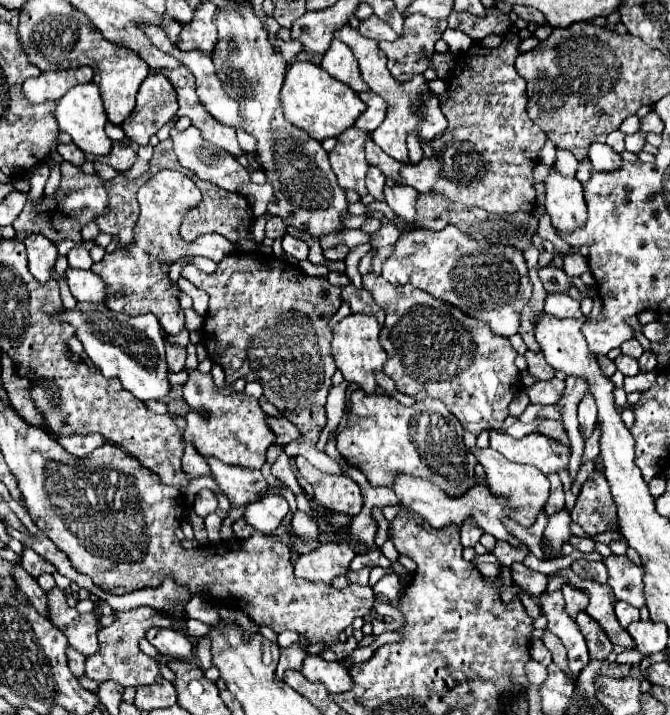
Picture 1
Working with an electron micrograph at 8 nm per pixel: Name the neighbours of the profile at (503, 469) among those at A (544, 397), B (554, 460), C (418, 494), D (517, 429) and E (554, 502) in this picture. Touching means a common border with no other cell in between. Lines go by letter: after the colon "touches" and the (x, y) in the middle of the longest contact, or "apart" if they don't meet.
A: apart
B: touches (517, 463)
C: touches (499, 496)
D: apart
E: touches (549, 492)

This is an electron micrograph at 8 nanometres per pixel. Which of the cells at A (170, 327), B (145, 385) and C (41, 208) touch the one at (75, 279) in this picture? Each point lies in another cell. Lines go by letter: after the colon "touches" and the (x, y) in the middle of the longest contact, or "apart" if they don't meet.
A: touches (103, 283)
B: touches (91, 302)
C: apart

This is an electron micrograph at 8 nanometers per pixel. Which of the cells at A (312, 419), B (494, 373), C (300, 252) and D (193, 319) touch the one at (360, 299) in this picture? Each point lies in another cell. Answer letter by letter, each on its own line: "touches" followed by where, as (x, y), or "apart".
A: touches (341, 295)
B: touches (377, 303)
C: apart
D: apart

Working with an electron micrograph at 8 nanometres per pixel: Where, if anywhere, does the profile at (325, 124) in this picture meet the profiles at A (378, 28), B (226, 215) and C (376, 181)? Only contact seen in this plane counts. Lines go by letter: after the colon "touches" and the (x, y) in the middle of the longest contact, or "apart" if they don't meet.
A: apart
B: apart
C: apart

